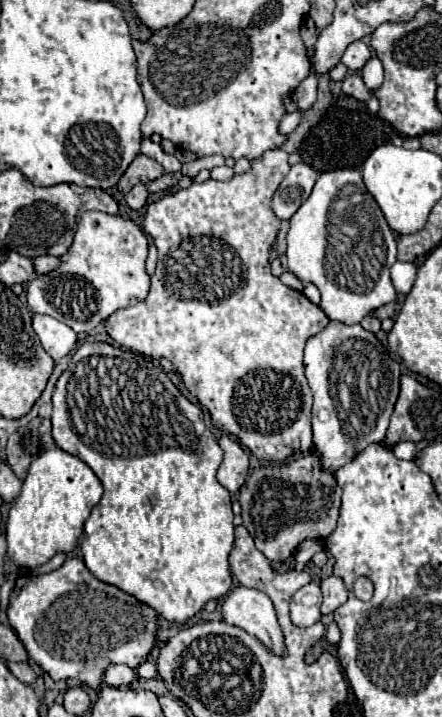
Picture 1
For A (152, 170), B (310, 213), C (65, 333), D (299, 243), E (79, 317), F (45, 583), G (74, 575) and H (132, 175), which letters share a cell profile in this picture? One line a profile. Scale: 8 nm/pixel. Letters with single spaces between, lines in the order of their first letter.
A H
B D
C
E
F G

